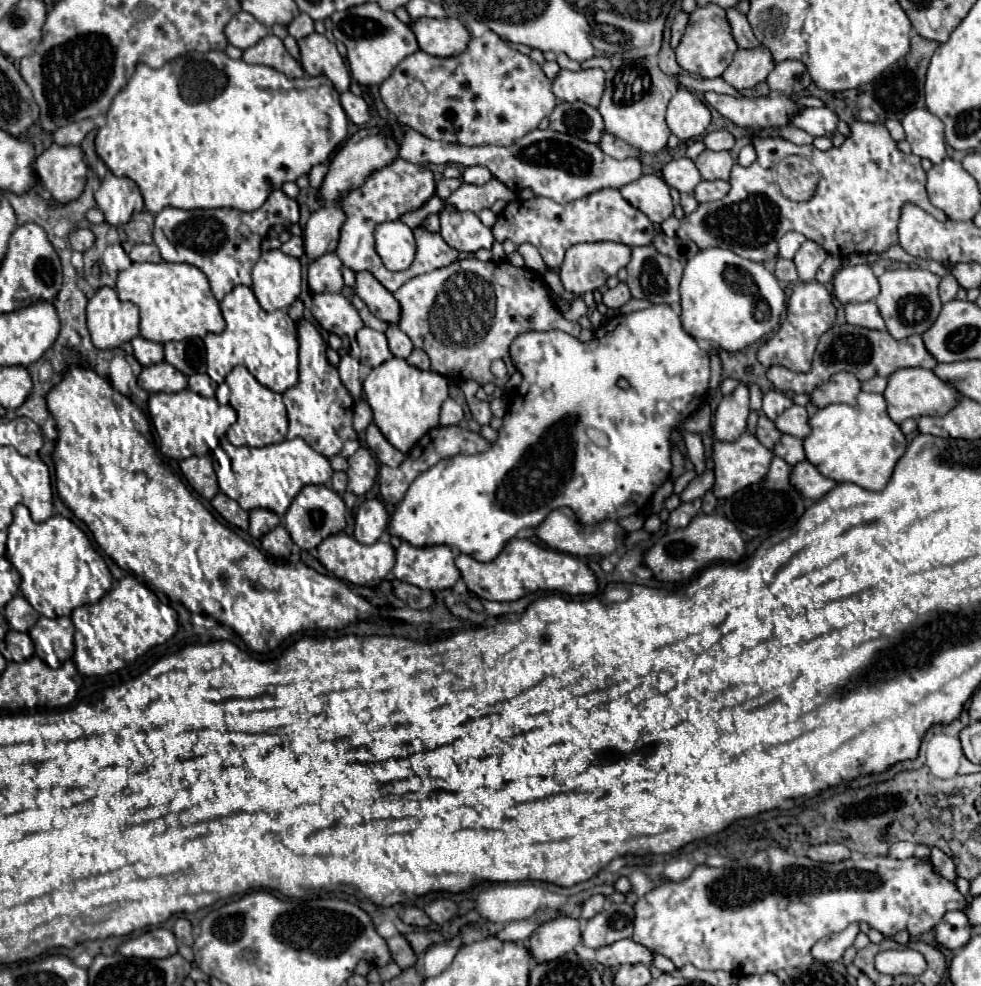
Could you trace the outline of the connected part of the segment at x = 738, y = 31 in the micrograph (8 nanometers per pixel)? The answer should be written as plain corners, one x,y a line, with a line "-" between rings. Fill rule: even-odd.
731,7
731,9
727,11
727,19
729,19
729,23
731,23
733,39
737,41
737,45
739,45
741,49
755,49
757,45
761,45
761,43
755,39
753,31
751,31
751,27
749,27
747,17
741,15
735,7

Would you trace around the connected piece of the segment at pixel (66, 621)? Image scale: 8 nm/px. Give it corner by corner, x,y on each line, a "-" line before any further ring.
41,616
29,631
35,654
53,669
73,657
73,633
75,625
69,617
47,619

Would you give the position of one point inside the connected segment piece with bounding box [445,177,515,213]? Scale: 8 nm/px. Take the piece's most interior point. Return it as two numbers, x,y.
475,198

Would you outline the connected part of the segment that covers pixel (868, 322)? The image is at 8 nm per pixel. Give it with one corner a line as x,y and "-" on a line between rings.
873,301
867,303
857,303
857,305
845,305
845,313
847,313
847,321
865,329
885,329
883,317
877,309
877,305

